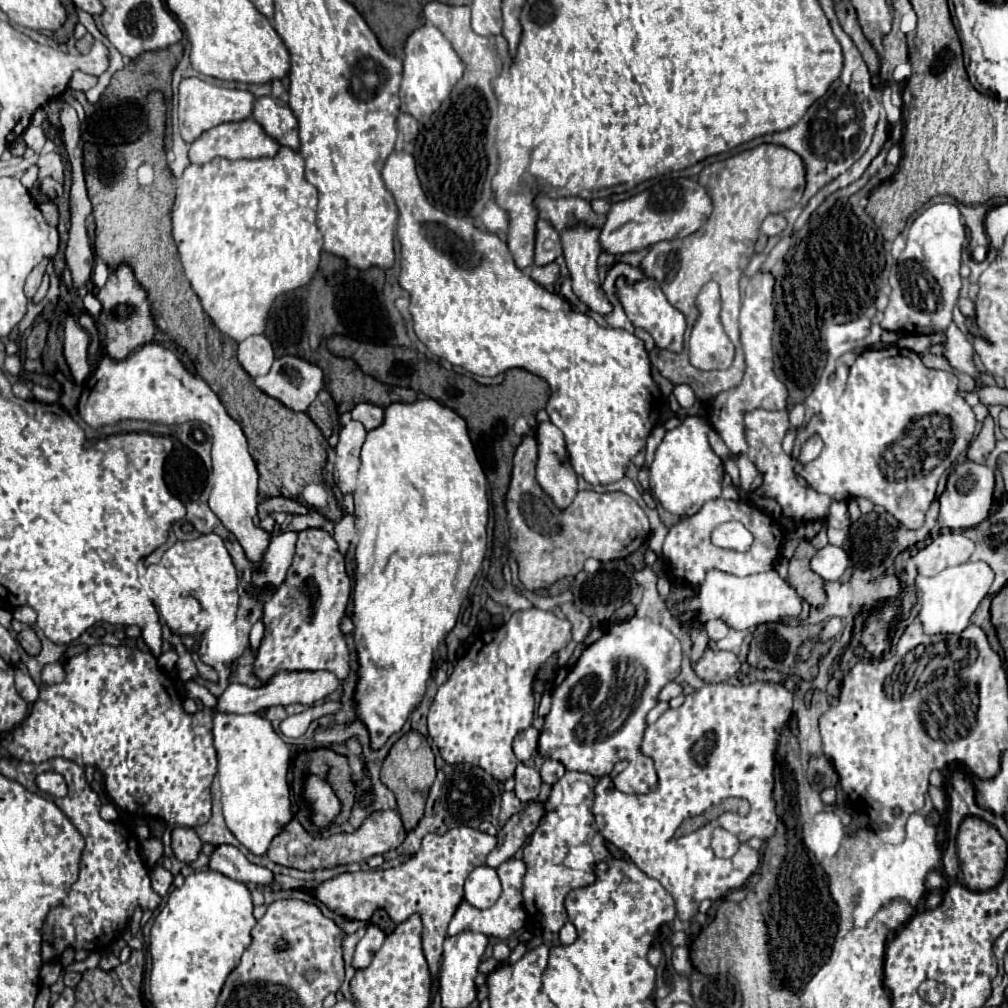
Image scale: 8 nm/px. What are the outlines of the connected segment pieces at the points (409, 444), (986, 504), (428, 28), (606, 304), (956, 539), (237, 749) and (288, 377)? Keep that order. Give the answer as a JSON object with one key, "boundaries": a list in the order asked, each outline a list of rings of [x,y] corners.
{"boundaries":[[[[420,398],[416,402],[394,402],[384,408],[384,420],[378,428],[368,430],[366,442],[360,452],[360,470],[358,470],[358,482],[354,490],[354,516],[356,516],[356,530],[358,530],[358,546],[356,546],[356,584],[354,584],[354,642],[358,650],[358,688],[356,688],[356,700],[358,700],[358,716],[370,730],[370,742],[372,748],[382,748],[386,740],[398,732],[410,710],[422,700],[426,692],[426,682],[430,678],[432,660],[438,644],[443,642],[450,630],[454,628],[462,602],[468,594],[468,588],[476,576],[476,572],[482,566],[482,560],[486,556],[486,522],[488,522],[488,486],[484,470],[478,462],[474,444],[468,436],[468,426],[462,416],[458,416],[452,408],[442,406],[434,398]]],[[[974,462],[956,464],[956,468],[948,476],[944,492],[940,494],[940,518],[944,526],[952,530],[966,530],[978,526],[990,512],[992,494],[994,494],[994,468]]],[[[426,18],[424,24],[410,34],[404,46],[404,72],[400,84],[400,110],[414,116],[420,124],[426,124],[440,104],[450,96],[456,82],[462,78],[464,62],[458,58],[446,36],[432,26]]],[[[576,226],[574,230],[562,232],[562,246],[564,246],[564,258],[572,276],[572,290],[584,302],[592,312],[598,312],[602,316],[608,316],[612,312],[612,302],[608,300],[606,292],[600,286],[598,278],[598,256],[602,252],[600,246],[600,230],[598,228],[584,228]]],[[[962,532],[940,534],[932,544],[924,546],[914,554],[914,564],[922,576],[934,576],[946,566],[956,566],[966,562],[974,552],[974,542]]],[[[214,714],[214,748],[218,752],[218,780],[222,790],[222,810],[224,820],[230,832],[238,838],[242,846],[246,846],[252,854],[266,854],[270,840],[290,822],[290,792],[288,792],[288,762],[290,748],[288,744],[274,732],[270,720],[260,714]]],[[[282,356],[272,364],[268,374],[254,378],[254,384],[286,408],[302,412],[324,388],[324,374],[316,364],[296,356]]]]}

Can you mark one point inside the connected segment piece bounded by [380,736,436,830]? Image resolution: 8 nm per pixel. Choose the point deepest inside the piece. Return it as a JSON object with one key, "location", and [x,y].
{"location":[403,771]}

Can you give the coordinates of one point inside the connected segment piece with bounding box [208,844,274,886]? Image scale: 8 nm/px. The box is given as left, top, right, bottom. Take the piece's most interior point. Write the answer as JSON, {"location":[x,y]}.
{"location":[228,860]}

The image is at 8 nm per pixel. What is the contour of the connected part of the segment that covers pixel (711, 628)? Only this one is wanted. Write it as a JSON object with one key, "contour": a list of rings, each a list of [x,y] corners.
{"contour":[[[716,618],[716,620],[706,622],[704,628],[706,628],[710,640],[722,640],[728,634],[728,630],[730,630],[728,624],[726,624],[726,620],[722,620],[722,618]]]}

